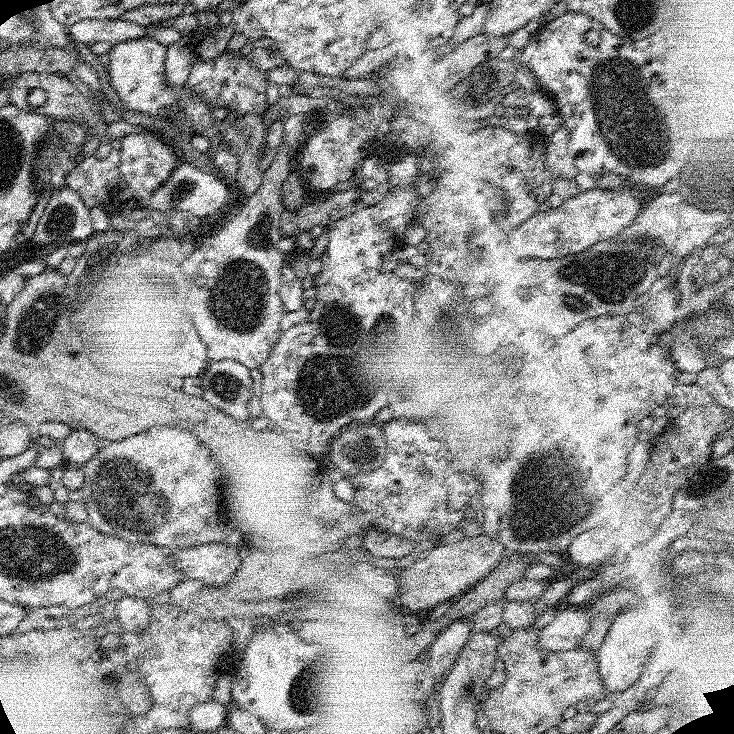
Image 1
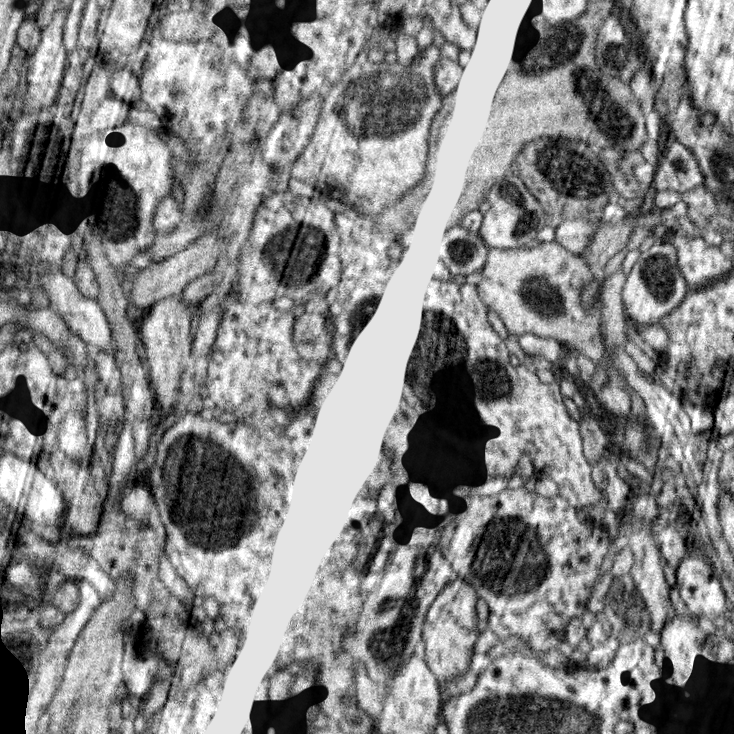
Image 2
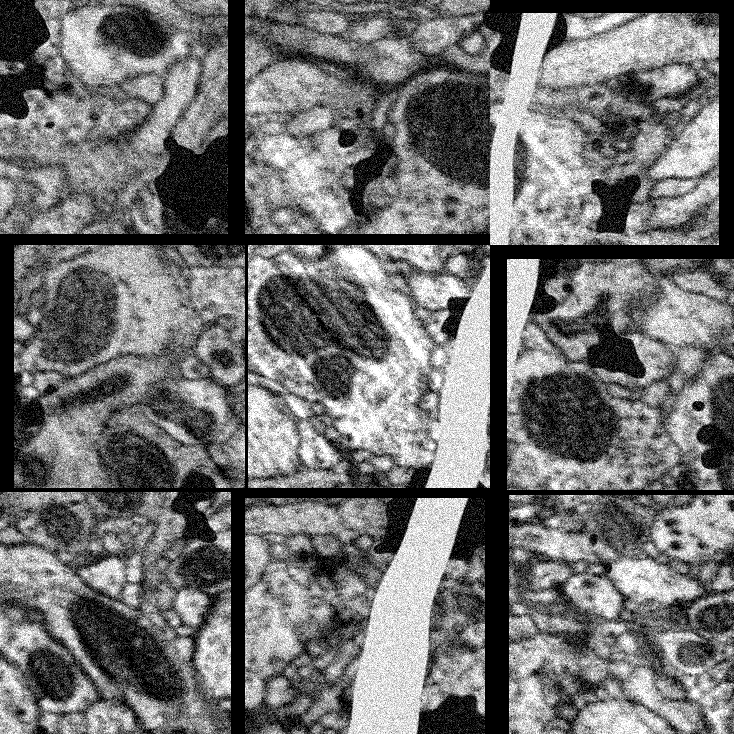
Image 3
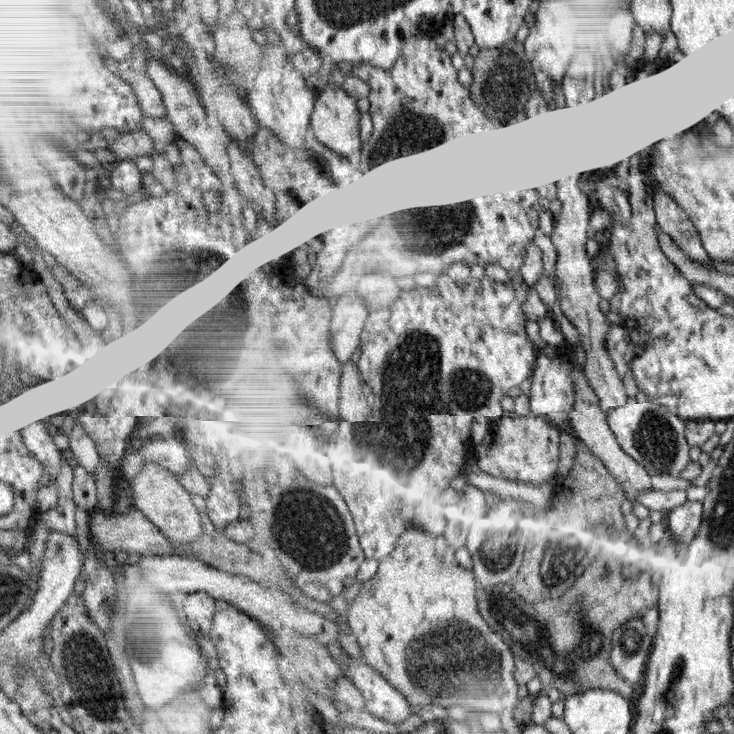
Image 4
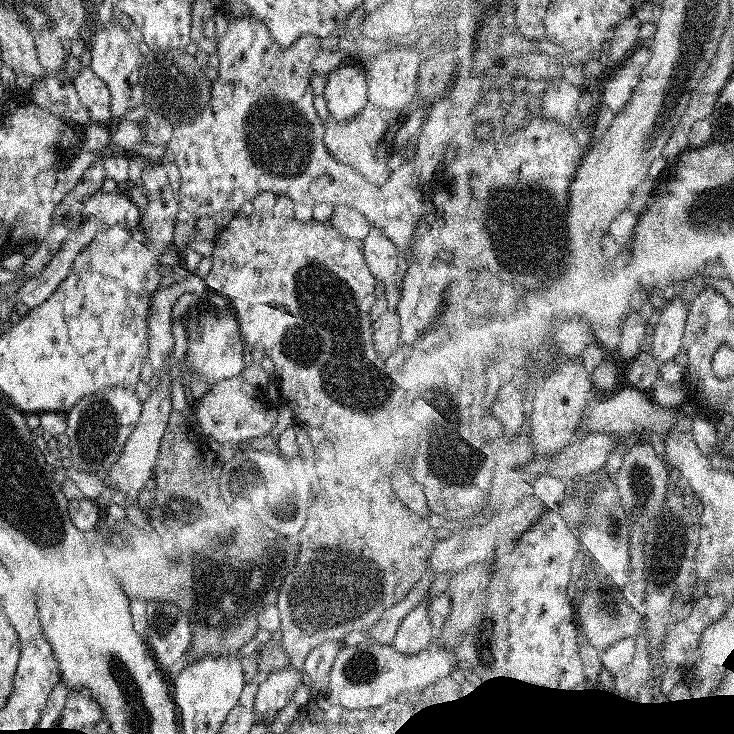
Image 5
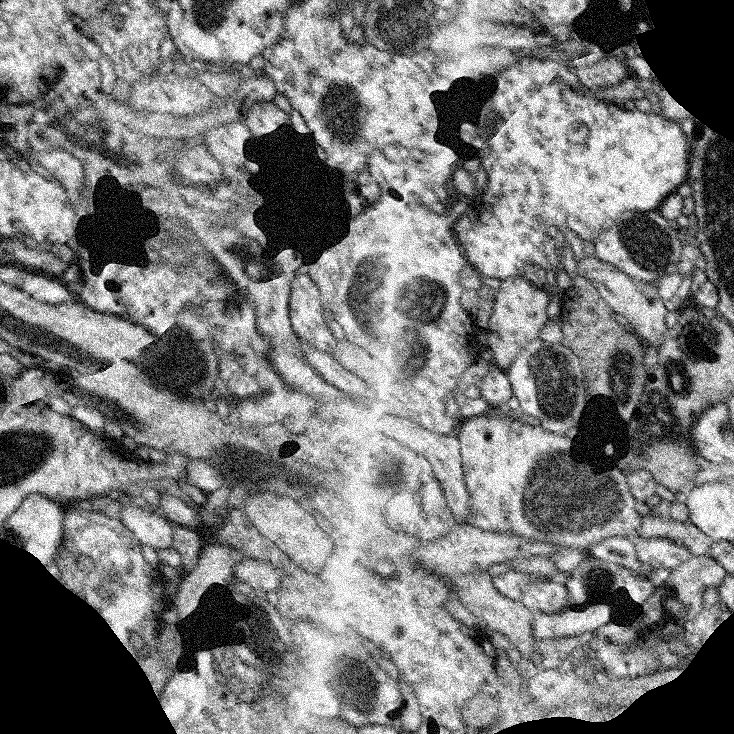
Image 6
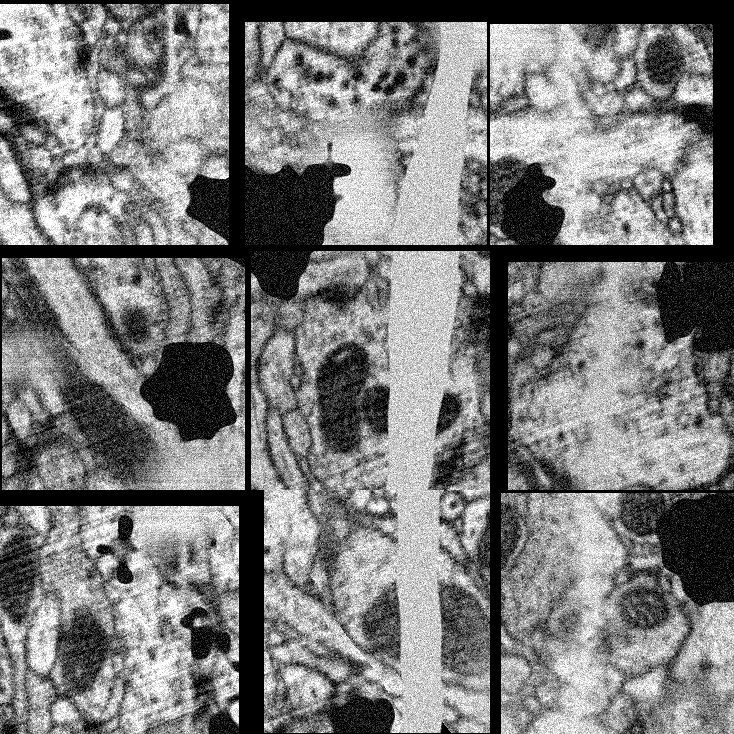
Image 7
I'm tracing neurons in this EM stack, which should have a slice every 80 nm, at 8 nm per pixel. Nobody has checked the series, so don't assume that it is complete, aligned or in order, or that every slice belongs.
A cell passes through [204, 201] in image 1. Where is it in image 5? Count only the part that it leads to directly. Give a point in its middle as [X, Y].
[99, 427]

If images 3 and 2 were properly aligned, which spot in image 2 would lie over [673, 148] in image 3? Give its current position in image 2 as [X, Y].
[207, 677]

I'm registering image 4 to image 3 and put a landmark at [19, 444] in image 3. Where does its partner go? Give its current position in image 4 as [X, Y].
[580, 666]

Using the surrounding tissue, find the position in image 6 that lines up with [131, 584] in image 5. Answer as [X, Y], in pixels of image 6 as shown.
[726, 378]

